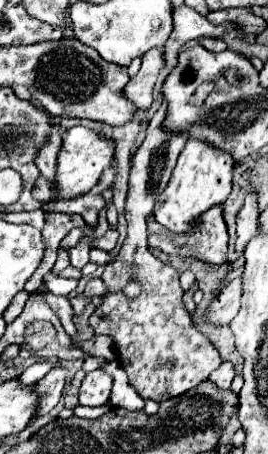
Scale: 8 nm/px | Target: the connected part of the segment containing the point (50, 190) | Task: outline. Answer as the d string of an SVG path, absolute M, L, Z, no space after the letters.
M74 126L68 130L60 152L58 152L58 160L56 160L56 174L48 180L44 176L40 176L32 188L32 196L40 202L40 204L48 204L54 200L70 200L76 198L80 194L90 192L98 178L102 176L104 168L108 168L112 164L112 154L114 154L114 146L112 142L104 140L102 134L88 130L84 126Z

